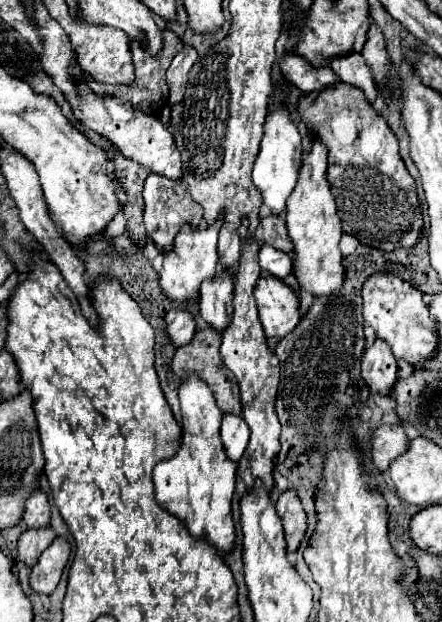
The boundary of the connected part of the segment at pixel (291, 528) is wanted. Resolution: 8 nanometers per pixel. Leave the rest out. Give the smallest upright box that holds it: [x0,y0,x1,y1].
[276,490,306,552]

